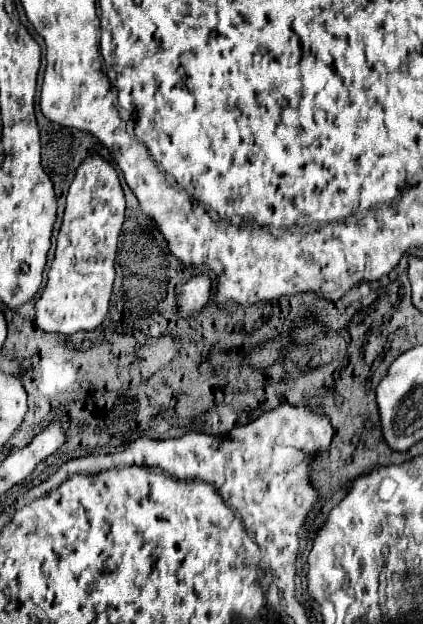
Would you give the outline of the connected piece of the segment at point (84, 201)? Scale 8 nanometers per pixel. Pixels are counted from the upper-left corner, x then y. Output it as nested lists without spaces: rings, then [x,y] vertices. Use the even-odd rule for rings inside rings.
[[[99,153],[85,157],[67,193],[67,209],[57,235],[55,259],[47,273],[47,285],[35,301],[35,321],[43,331],[71,335],[75,331],[91,331],[101,325],[109,309],[117,241],[123,219],[125,195],[119,171]]]

